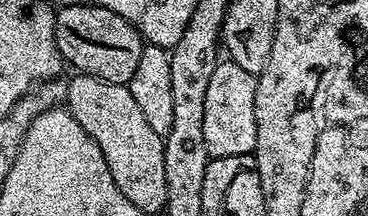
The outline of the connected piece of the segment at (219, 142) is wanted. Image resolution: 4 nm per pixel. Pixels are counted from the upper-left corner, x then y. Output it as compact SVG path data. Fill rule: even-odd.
M222 59L211 74L207 99L203 106L203 142L207 142L210 157L248 156L257 150L255 126L255 90L257 77L247 74L243 66Z

